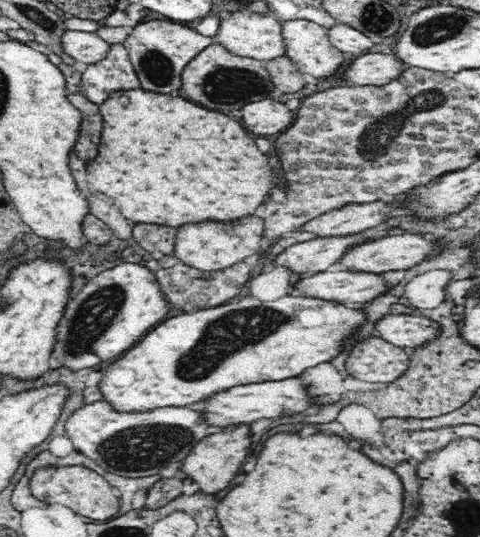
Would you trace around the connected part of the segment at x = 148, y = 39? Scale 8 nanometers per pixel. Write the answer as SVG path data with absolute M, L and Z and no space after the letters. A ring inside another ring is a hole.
M150 20L132 28L122 44L128 49L132 67L140 79L140 87L160 94L172 94L181 88L181 74L185 66L214 41L196 29L172 20Z

